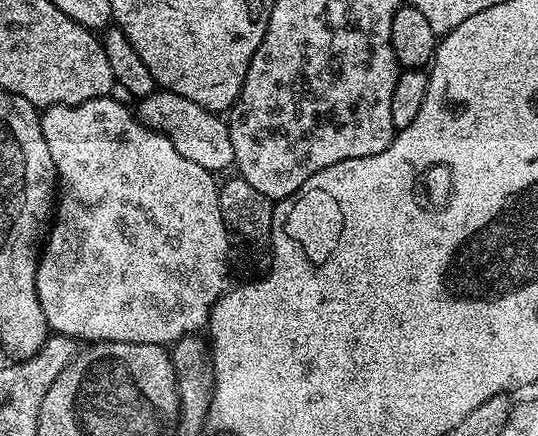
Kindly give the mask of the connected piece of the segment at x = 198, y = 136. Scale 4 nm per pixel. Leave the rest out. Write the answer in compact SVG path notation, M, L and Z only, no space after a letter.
M156 89L154 93L139 99L134 113L143 126L157 130L186 160L194 160L194 164L202 164L202 168L213 172L221 172L234 163L234 143L230 140L228 123L219 113L194 104L194 100L186 100L186 96L178 96L178 92Z

